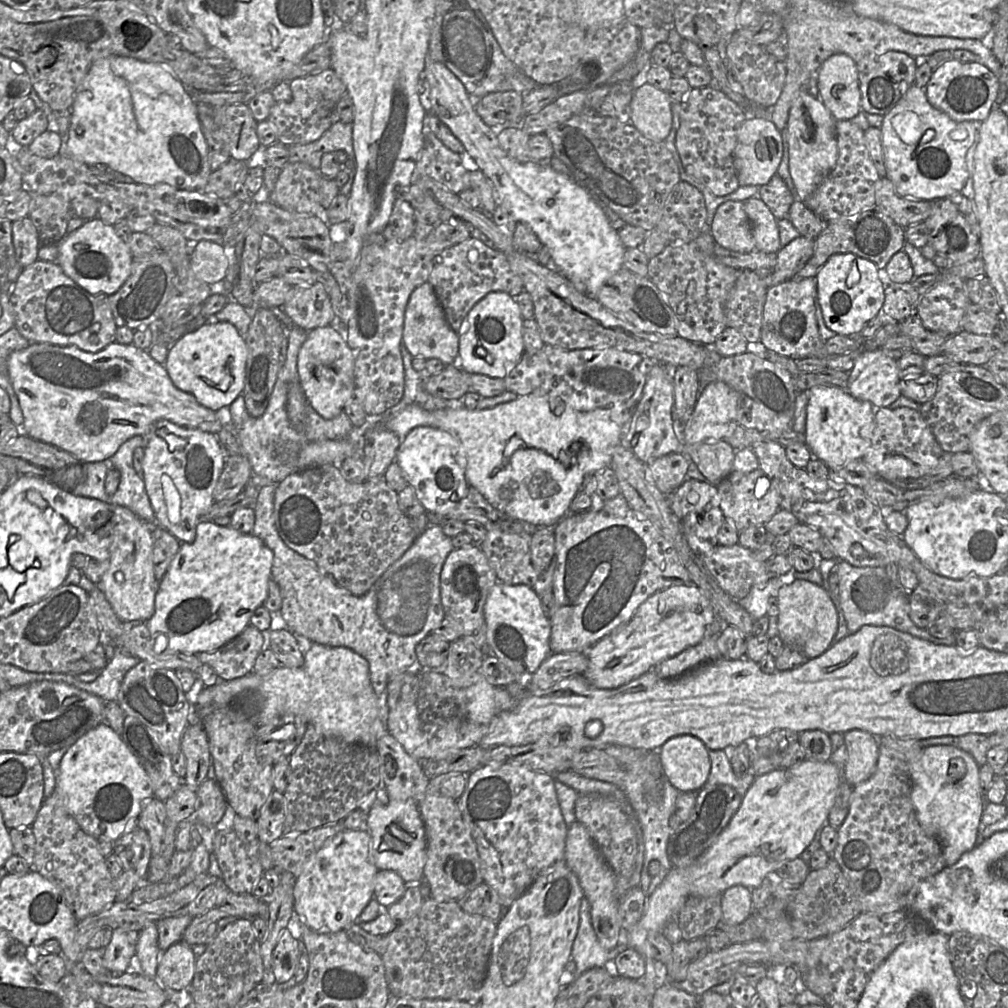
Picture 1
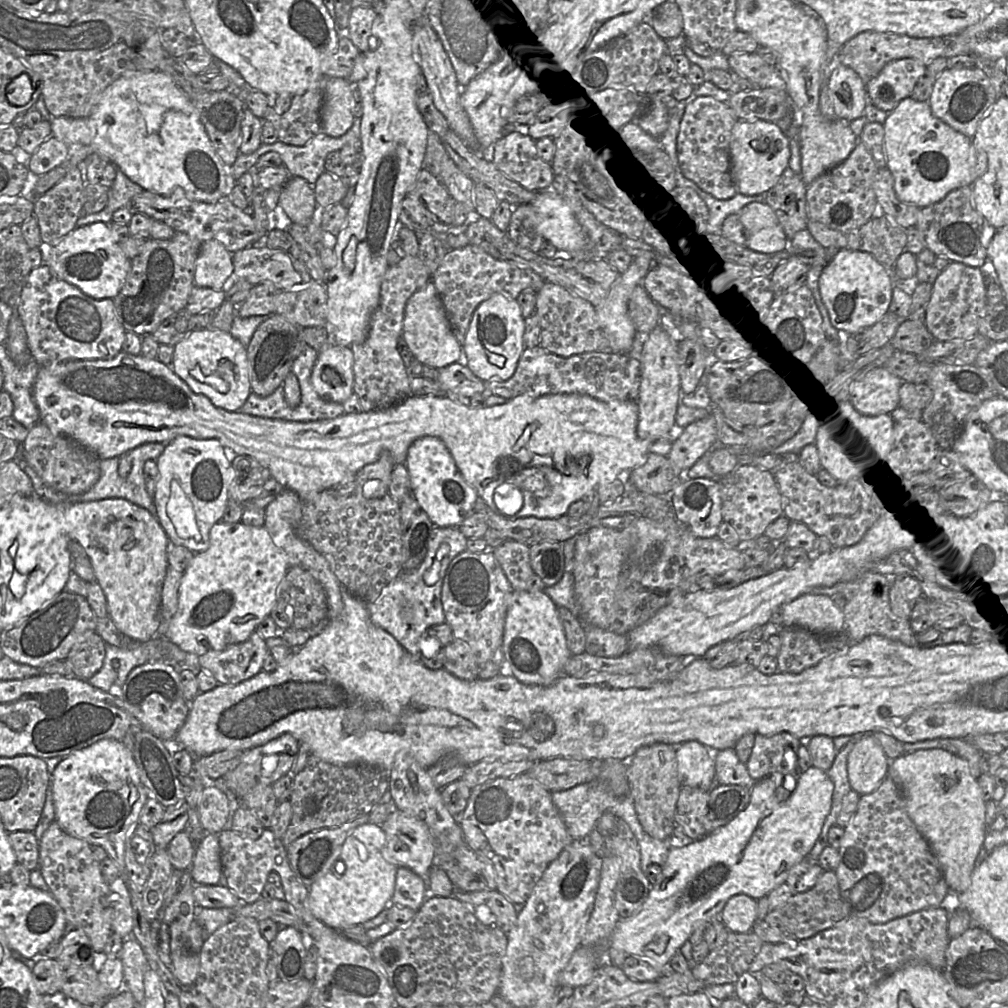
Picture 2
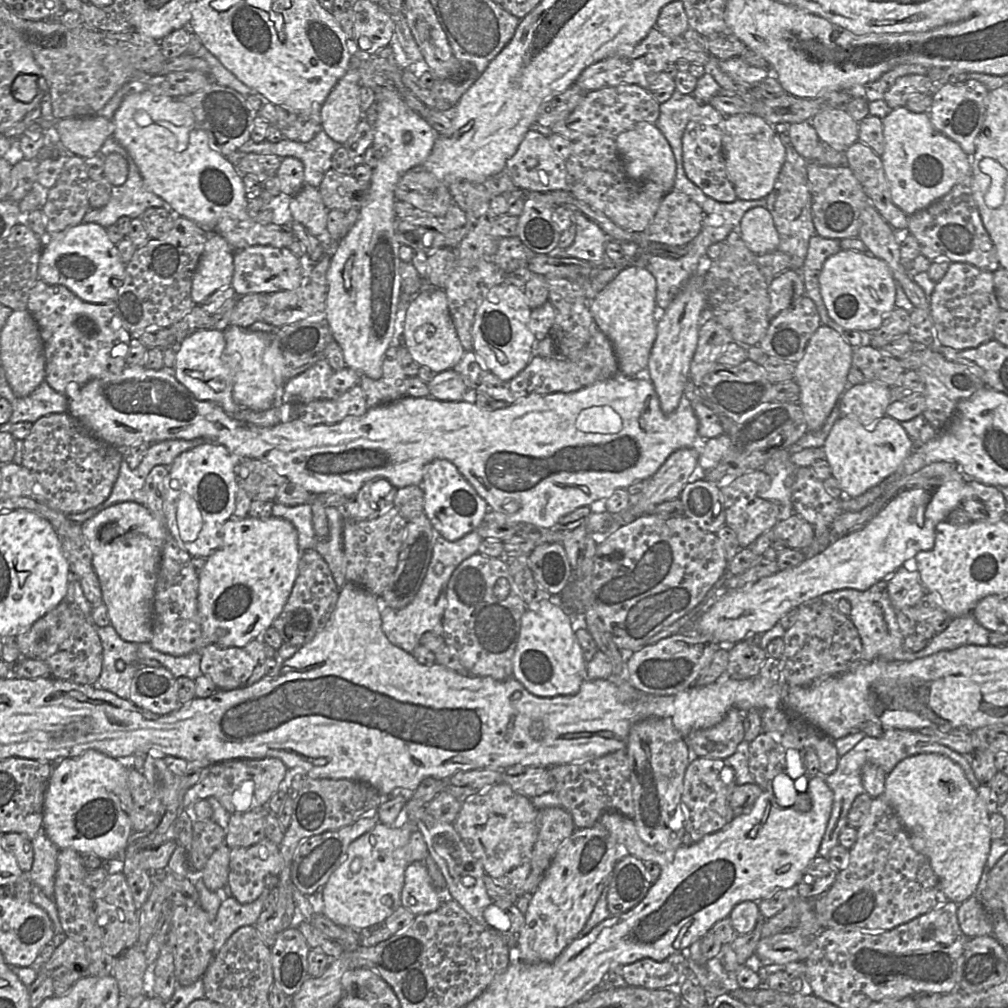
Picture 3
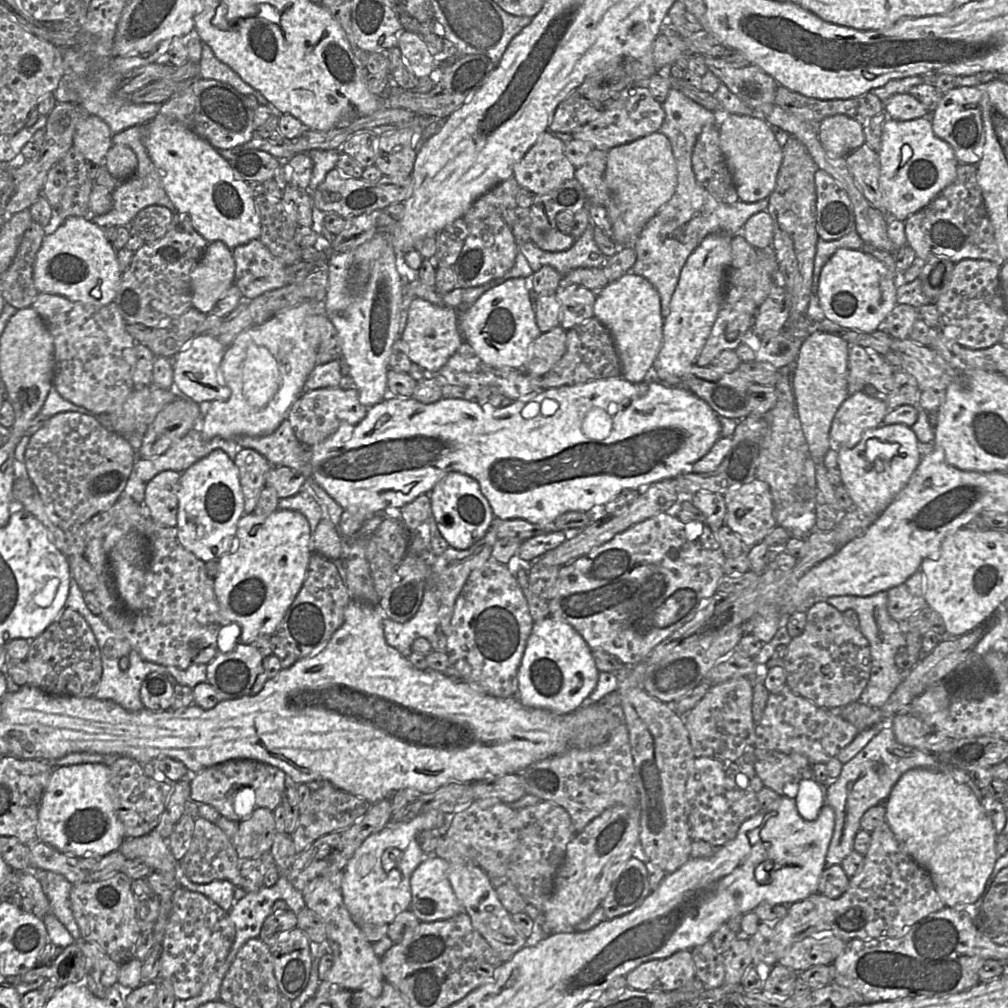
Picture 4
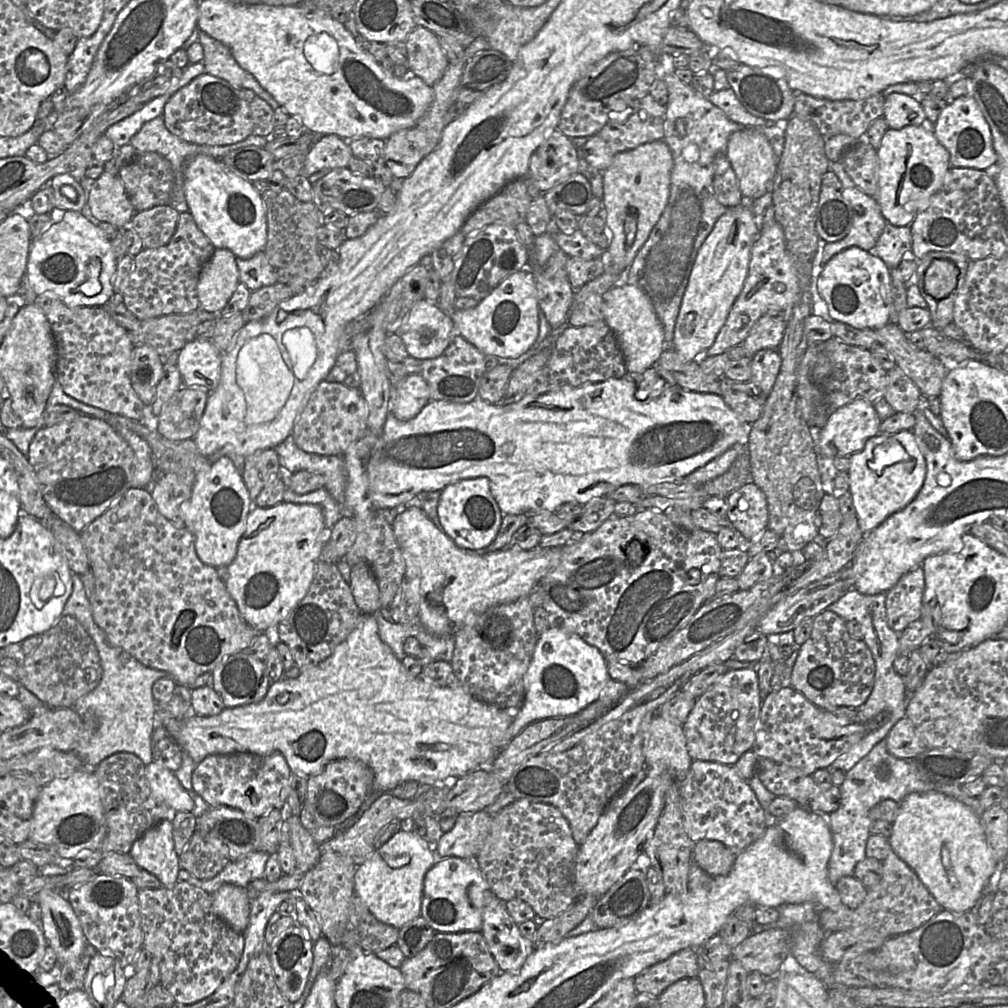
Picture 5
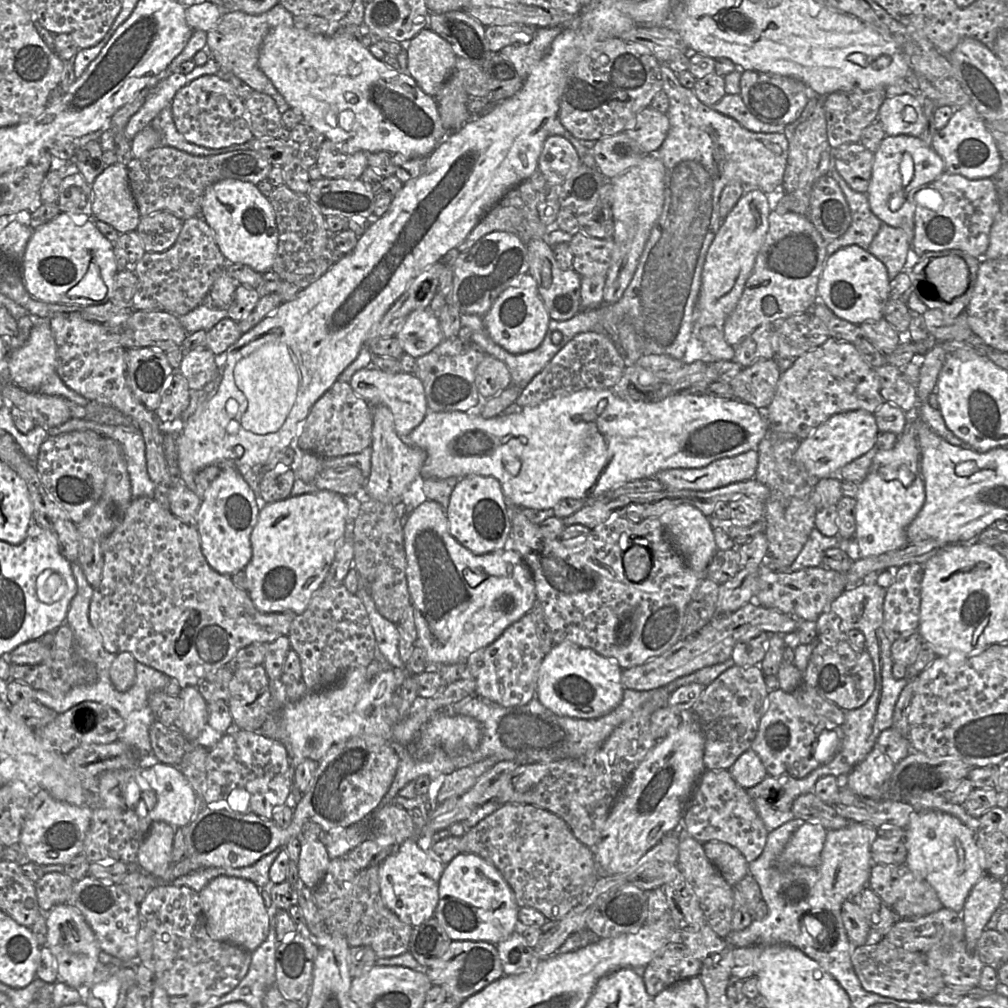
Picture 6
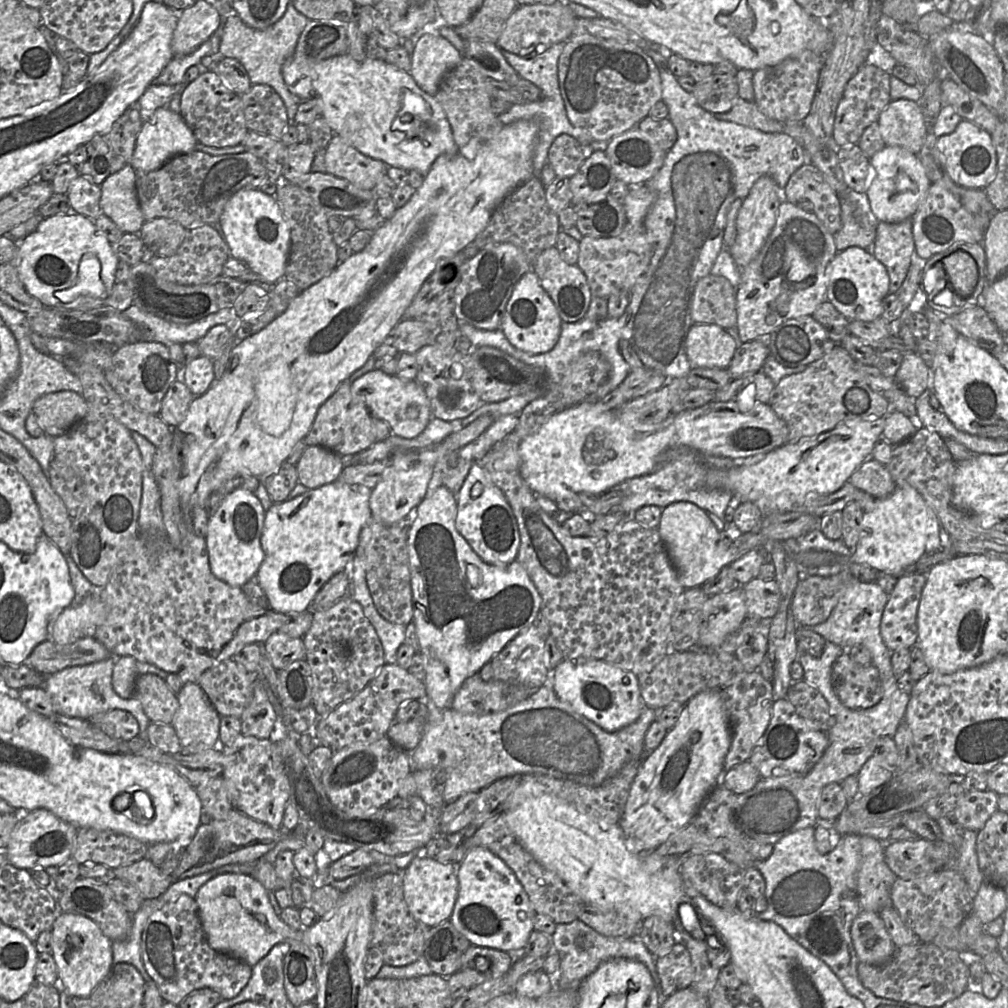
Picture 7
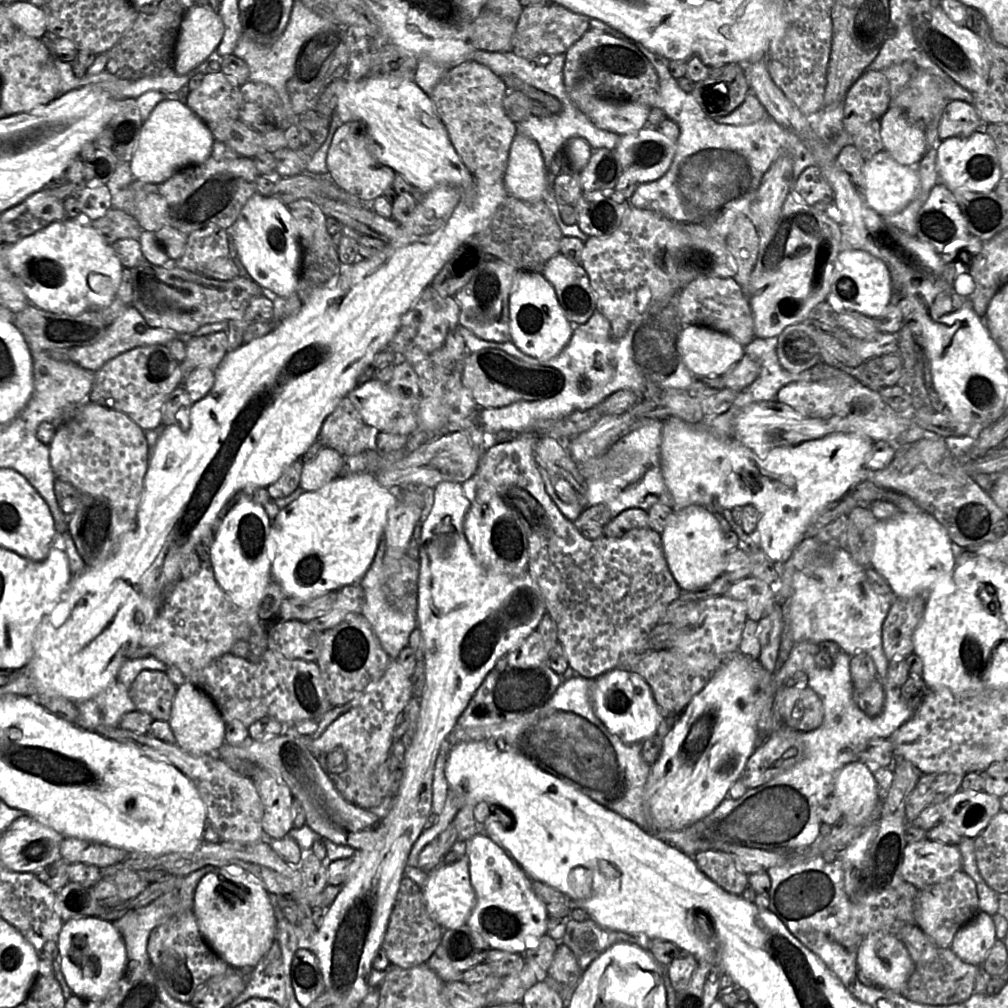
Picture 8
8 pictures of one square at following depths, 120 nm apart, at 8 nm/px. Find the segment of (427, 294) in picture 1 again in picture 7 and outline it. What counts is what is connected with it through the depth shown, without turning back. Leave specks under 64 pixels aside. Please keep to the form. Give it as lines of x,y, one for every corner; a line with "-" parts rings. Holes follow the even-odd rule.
402,319
391,335
400,353
415,354
435,341
438,330
439,326
432,326
420,319

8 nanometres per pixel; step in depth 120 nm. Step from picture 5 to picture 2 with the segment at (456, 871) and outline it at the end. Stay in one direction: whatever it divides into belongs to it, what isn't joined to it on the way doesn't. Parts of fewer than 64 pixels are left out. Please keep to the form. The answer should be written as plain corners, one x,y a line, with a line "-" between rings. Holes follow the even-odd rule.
398,867
395,889
390,904
409,907
418,911
427,897
428,888
424,878
409,868

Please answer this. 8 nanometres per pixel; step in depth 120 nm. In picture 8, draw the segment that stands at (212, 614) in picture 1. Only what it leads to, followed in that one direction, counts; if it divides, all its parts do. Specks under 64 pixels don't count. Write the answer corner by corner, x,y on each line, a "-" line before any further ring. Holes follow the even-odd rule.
369,472
337,477
317,490
305,491
280,509
271,522
270,536
274,541
272,581
281,585
287,597
301,599
313,599
330,591
338,591
346,585
359,583
374,560
388,511
397,502
398,498

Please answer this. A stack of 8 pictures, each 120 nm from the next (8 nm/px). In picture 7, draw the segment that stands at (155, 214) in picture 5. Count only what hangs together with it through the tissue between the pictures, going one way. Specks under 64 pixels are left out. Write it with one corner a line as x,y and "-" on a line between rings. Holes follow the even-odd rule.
154,218
144,221
139,237
144,247
154,255
169,257
176,253
184,240
186,229
169,218

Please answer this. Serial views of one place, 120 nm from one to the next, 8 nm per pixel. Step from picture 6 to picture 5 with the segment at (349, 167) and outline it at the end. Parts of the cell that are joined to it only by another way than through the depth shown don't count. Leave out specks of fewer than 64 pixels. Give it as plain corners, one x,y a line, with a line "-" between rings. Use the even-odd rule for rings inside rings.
323,135
309,149
302,173
309,177
321,170
348,167
352,157
348,141
337,135

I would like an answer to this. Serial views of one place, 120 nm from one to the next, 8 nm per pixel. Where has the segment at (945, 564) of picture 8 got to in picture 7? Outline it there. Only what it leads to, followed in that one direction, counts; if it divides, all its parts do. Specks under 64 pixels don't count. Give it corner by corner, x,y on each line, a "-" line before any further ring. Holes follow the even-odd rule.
896,481
895,484
896,487
889,496
876,499
875,508
864,513
859,540
851,561
900,577
921,556
942,548
942,527
933,509
916,489
906,481

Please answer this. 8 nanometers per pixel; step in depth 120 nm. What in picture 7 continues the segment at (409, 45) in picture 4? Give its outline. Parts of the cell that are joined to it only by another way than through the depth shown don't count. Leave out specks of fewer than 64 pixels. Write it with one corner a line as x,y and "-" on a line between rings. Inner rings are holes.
425,33
415,43
409,73
424,92
434,97
446,74
462,58
447,39
438,33

